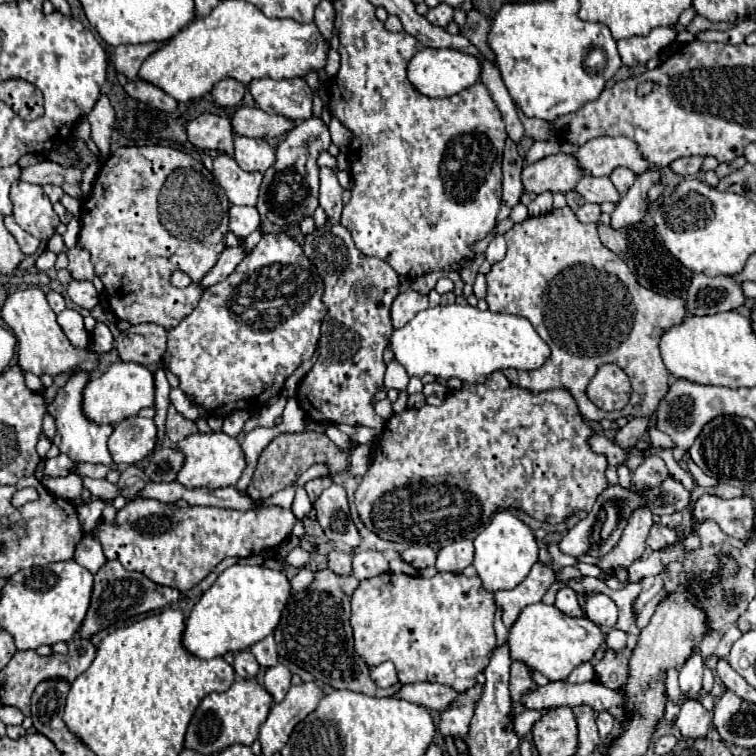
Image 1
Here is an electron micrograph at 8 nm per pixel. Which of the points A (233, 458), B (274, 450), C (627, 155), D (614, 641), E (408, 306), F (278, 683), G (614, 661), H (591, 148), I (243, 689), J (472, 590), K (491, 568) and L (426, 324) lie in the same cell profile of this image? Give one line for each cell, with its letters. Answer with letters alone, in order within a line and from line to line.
A
B
C H
D
E
F
G
I
J
K
L

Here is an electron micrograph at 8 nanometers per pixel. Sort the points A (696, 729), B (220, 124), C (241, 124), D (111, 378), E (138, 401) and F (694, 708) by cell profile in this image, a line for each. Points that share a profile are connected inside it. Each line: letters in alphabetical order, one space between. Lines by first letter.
A F
B
C
D E

